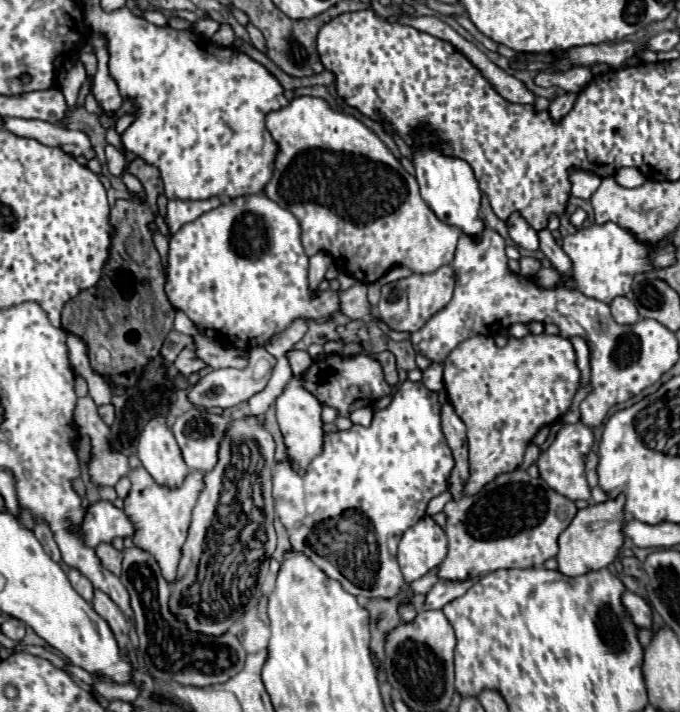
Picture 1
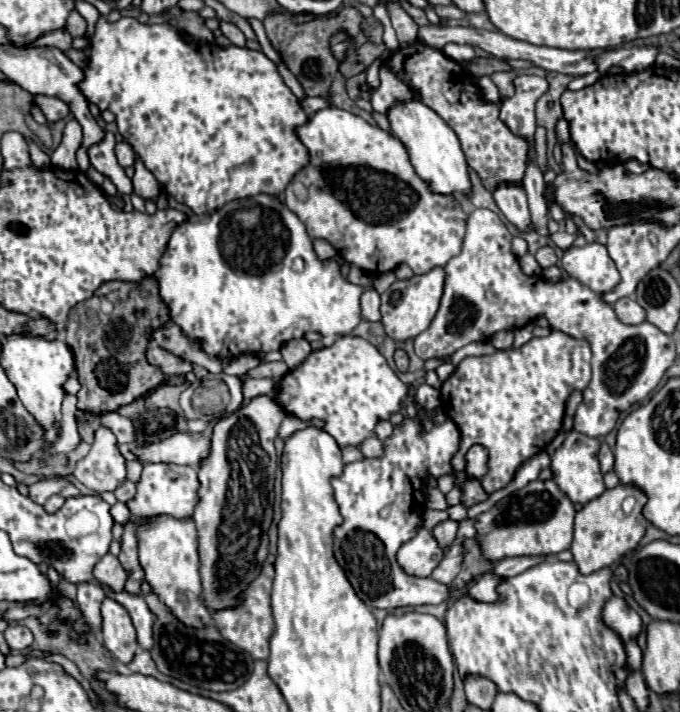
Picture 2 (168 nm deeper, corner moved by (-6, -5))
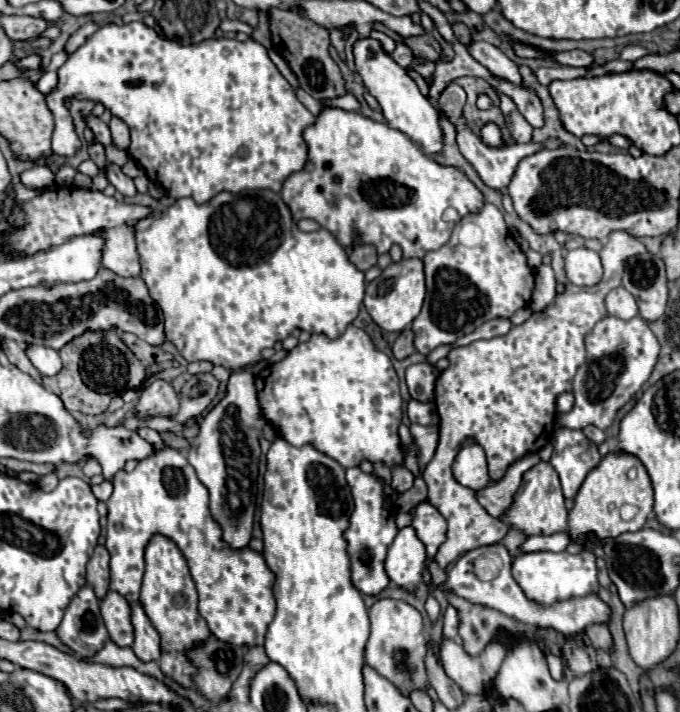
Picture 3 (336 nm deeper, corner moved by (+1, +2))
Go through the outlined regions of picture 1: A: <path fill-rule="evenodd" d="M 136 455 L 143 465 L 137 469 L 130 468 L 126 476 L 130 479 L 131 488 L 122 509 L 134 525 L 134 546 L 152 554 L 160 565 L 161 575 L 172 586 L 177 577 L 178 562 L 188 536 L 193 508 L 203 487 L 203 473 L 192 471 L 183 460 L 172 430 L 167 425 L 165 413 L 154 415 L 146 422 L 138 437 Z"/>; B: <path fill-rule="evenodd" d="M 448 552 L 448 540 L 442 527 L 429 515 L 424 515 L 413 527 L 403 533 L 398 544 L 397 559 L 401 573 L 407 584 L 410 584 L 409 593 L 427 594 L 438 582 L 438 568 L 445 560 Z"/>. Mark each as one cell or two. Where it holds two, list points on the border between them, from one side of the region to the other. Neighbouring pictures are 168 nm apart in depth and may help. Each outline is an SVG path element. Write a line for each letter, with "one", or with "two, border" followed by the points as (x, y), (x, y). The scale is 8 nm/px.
A: two, border (141, 466), (158, 485), (169, 488), (175, 488), (181, 484), (192, 471)
B: two, border (437, 568), (431, 568), (423, 576), (409, 583)

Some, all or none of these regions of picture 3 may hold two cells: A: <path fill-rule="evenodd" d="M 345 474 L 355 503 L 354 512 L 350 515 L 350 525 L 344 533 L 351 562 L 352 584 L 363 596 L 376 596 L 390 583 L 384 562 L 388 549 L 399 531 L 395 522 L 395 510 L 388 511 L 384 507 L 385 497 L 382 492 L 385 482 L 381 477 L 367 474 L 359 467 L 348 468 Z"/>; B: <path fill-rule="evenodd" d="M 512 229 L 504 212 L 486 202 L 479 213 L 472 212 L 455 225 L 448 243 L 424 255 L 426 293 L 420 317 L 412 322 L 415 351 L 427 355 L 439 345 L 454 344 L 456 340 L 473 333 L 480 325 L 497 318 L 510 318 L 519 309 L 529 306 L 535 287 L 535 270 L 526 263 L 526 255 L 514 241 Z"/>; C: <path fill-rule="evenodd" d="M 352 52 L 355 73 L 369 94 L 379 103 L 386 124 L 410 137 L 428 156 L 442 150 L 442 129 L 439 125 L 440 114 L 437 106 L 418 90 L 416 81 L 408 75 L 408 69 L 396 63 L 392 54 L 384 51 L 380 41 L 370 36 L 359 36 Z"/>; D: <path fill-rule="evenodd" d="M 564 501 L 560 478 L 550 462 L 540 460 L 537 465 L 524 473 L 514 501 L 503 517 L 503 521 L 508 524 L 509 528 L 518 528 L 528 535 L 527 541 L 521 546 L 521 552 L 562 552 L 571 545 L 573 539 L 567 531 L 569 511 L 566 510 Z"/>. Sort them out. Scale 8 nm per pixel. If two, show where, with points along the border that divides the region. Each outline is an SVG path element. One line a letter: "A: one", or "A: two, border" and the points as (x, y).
A: one
B: one
C: one
D: two, border (566, 530), (550, 534), (531, 534), (528, 536)

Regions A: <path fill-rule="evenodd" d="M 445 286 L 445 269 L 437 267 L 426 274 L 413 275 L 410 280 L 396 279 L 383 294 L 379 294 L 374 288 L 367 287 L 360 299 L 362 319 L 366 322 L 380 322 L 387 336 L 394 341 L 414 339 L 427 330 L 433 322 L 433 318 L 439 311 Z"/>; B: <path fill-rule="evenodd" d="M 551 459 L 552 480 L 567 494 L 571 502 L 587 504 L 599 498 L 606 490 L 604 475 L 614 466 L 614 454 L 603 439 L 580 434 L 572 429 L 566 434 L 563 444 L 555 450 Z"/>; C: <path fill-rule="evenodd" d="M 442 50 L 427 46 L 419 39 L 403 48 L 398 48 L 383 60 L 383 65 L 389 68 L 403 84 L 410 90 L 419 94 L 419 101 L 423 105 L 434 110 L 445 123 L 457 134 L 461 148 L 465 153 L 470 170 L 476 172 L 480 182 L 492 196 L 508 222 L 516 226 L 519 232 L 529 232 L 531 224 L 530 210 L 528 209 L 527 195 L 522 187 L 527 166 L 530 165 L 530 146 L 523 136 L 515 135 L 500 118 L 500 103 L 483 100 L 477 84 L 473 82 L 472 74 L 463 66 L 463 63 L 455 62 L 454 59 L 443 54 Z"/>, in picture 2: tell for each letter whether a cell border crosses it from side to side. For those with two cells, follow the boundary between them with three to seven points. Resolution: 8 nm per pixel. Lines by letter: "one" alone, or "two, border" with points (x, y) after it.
A: two, border (380, 294), (379, 311), (381, 322)
B: two, border (602, 440), (597, 452), (597, 459), (600, 472), (603, 475)
C: two, border (521, 187), (513, 184), (501, 184), (492, 193)

